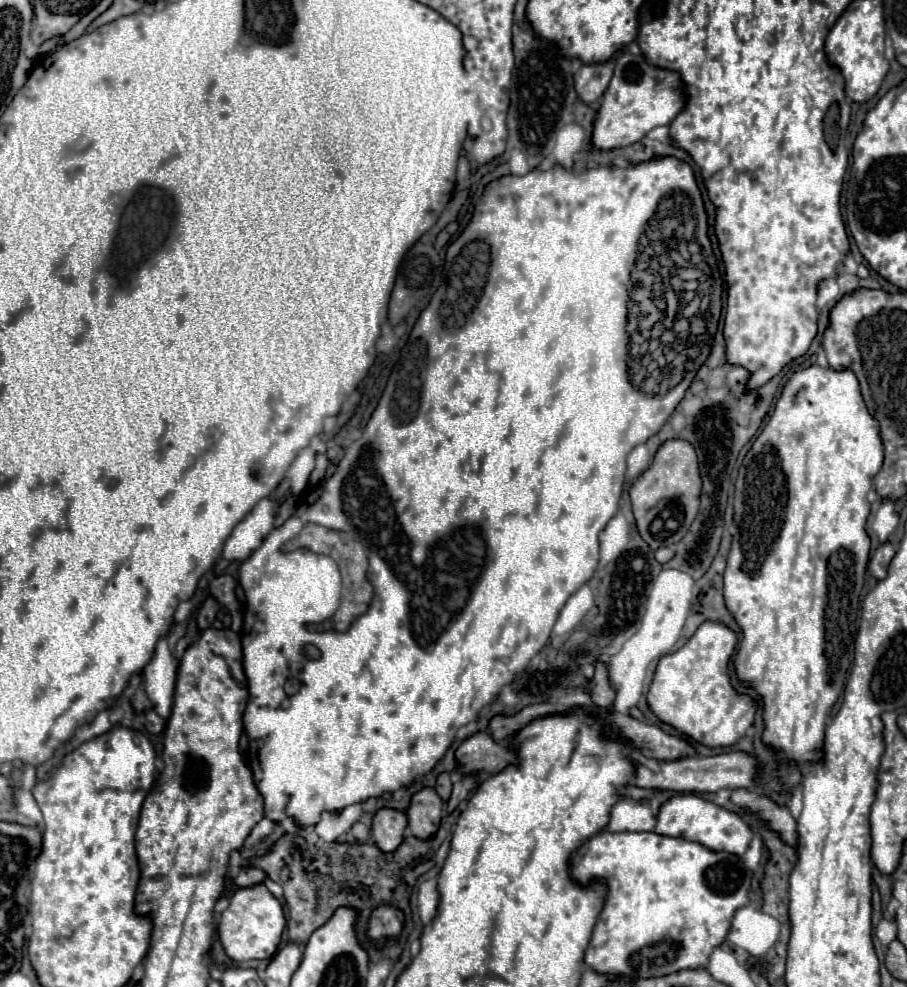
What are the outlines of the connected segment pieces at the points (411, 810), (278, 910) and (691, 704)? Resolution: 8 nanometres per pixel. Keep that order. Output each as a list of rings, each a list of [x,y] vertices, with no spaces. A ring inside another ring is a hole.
[[[434,788],[418,790],[406,810],[408,826],[416,838],[430,838],[440,824],[444,802]]]
[[[254,884],[254,888],[238,888],[230,898],[228,908],[222,912],[218,922],[218,938],[226,954],[236,962],[254,958],[272,958],[280,946],[282,932],[286,926],[282,904],[270,894],[266,884]]]
[[[712,620],[702,622],[680,650],[660,658],[648,690],[652,712],[678,732],[706,746],[730,746],[740,740],[754,722],[758,702],[732,688],[728,664],[736,642],[736,632],[728,626]]]

